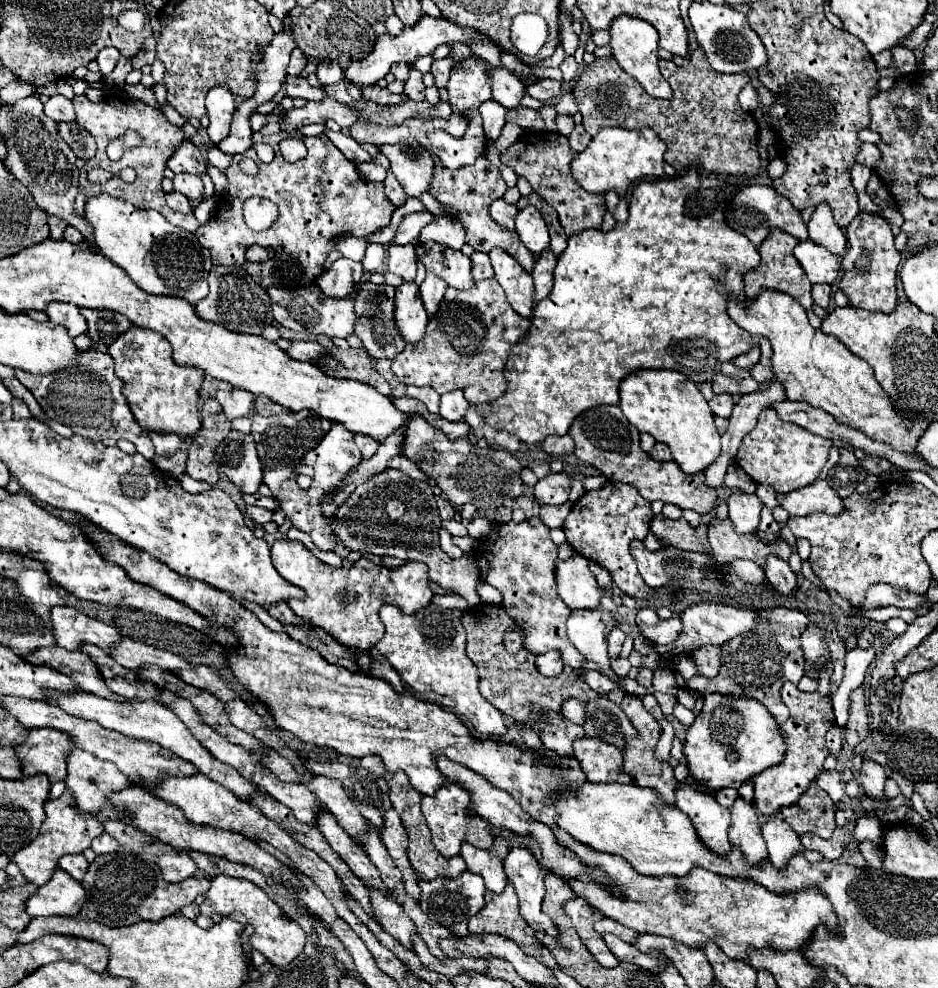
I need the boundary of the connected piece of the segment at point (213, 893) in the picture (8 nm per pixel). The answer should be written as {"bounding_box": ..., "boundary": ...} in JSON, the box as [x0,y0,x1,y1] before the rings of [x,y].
{"bounding_box":[201,876,305,966],"boundary":[[[215,876],[211,880],[211,888],[205,894],[205,902],[201,904],[201,914],[205,916],[213,916],[213,914],[221,914],[221,916],[229,916],[233,912],[239,912],[247,918],[247,922],[253,926],[253,934],[249,936],[249,944],[259,950],[271,964],[275,966],[287,966],[289,962],[293,962],[303,946],[305,946],[305,932],[303,928],[285,916],[285,912],[253,882],[245,880],[245,878],[233,878],[233,876]]]}

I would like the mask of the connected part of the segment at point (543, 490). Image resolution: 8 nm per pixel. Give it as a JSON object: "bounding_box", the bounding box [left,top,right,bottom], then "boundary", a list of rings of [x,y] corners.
{"bounding_box":[535,472,571,504],"boundary":[[[565,472],[547,474],[535,484],[535,498],[541,504],[565,504],[571,490],[571,476]]]}

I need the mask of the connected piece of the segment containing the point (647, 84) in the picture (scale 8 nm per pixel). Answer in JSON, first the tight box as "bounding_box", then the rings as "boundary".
{"bounding_box":[611,16,673,100],"boundary":[[[621,16],[619,20],[615,20],[611,24],[611,50],[615,60],[621,64],[621,68],[631,74],[641,86],[643,90],[653,96],[653,98],[663,98],[663,100],[671,100],[673,98],[673,90],[669,86],[669,82],[661,76],[659,72],[659,56],[657,56],[657,48],[659,48],[659,36],[657,30],[639,18],[631,18],[631,16]]]}

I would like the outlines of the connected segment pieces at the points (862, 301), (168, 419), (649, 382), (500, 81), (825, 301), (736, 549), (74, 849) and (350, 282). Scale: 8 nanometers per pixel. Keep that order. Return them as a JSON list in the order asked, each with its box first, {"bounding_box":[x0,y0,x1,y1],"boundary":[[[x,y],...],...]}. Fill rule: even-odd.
[{"bounding_box":[839,212,901,312],"boundary":[[[861,212],[853,218],[853,222],[845,228],[847,236],[847,256],[843,258],[843,278],[839,282],[839,290],[849,298],[851,306],[855,308],[867,308],[871,312],[893,312],[897,308],[897,266],[901,260],[901,254],[897,252],[893,244],[893,232],[887,220],[883,220],[881,214],[869,214]],[[861,250],[869,250],[869,270],[865,276],[859,274],[855,268],[855,262],[861,254]]]},{"bounding_box":[109,326,205,438],"boundary":[[[133,326],[109,346],[109,354],[115,360],[115,374],[125,382],[123,394],[129,408],[143,430],[173,432],[187,438],[201,428],[197,400],[205,374],[195,366],[175,364],[171,344],[161,334]]]},{"bounding_box":[619,370,721,474],"boundary":[[[637,370],[623,378],[619,386],[621,410],[627,420],[639,430],[651,434],[657,442],[669,446],[673,460],[685,474],[705,470],[721,452],[719,432],[713,424],[713,412],[699,392],[699,388],[687,380],[685,374],[675,370]]]},{"bounding_box":[489,68,525,108],"boundary":[[[493,68],[489,78],[491,78],[491,94],[495,102],[503,104],[505,108],[519,106],[519,100],[525,94],[525,86],[511,72]]]},{"bounding_box":[813,284,831,308],"boundary":[[[815,284],[813,286],[813,300],[817,306],[827,308],[831,300],[831,286],[829,284]]]},{"bounding_box":[708,520,791,568],"boundary":[[[715,520],[713,525],[708,527],[708,540],[711,544],[711,556],[719,564],[729,564],[735,558],[749,558],[761,568],[765,568],[765,558],[769,554],[777,554],[779,558],[787,560],[791,556],[791,548],[779,540],[777,546],[765,546],[757,540],[755,534],[737,534],[731,528],[729,520]]]},{"bounding_box":[13,792,103,886],"boundary":[[[65,792],[61,798],[47,800],[45,802],[45,814],[47,816],[41,824],[39,836],[31,844],[21,848],[13,858],[17,862],[21,874],[37,886],[43,886],[51,880],[51,874],[57,870],[57,862],[61,856],[81,854],[85,848],[91,846],[95,836],[103,834],[103,824],[93,814],[83,814],[83,810],[79,810],[75,806],[75,800],[69,792]]]},{"bounding_box":[317,258,363,298],"boundary":[[[339,258],[333,262],[333,266],[327,272],[323,272],[317,278],[317,282],[325,294],[335,298],[345,298],[353,292],[355,284],[361,282],[361,276],[363,276],[363,266],[359,262]]]}]

